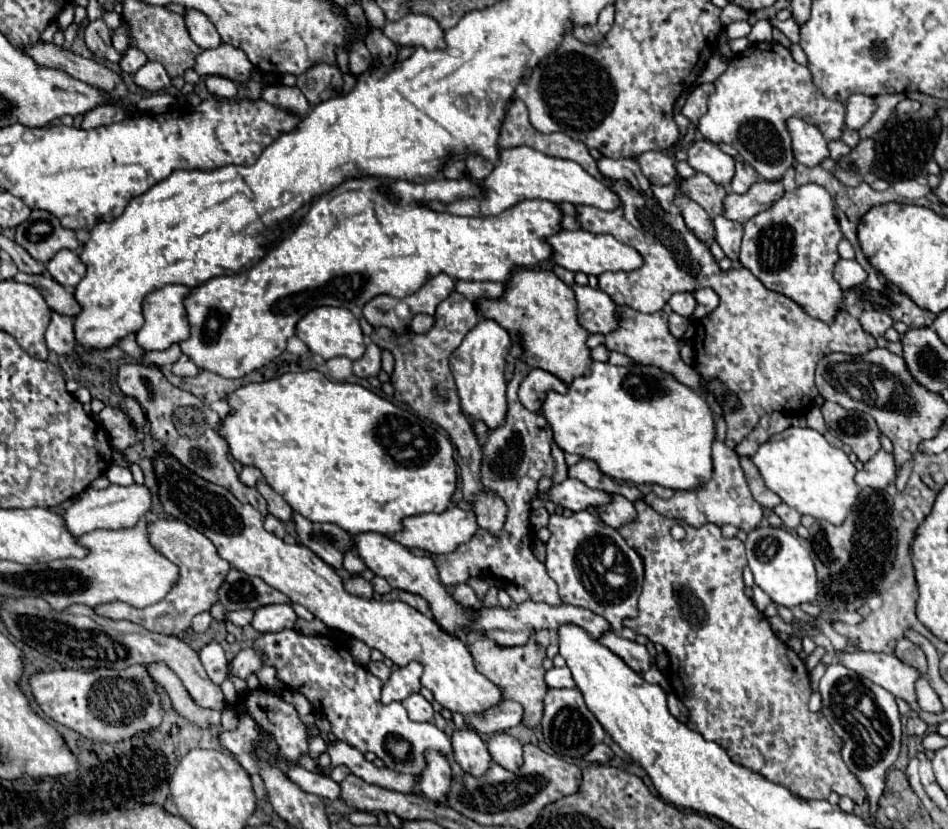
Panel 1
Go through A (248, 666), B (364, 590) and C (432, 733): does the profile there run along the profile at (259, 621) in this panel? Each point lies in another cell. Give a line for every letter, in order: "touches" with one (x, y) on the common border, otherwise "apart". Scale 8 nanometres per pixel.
A: apart
B: apart
C: touches (277, 632)

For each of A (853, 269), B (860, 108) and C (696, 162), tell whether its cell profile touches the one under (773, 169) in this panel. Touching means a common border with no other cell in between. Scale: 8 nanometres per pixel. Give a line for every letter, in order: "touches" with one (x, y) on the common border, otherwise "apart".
A: apart
B: touches (844, 114)
C: touches (710, 140)

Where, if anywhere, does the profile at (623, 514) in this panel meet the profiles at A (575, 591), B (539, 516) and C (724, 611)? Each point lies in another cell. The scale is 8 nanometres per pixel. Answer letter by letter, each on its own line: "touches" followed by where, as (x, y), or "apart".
A: touches (605, 523)
B: apart
C: touches (633, 519)

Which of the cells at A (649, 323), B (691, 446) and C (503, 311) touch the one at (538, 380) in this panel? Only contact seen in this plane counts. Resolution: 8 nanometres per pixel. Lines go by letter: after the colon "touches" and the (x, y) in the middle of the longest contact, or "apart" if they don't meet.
A: apart
B: touches (550, 392)
C: touches (551, 374)

